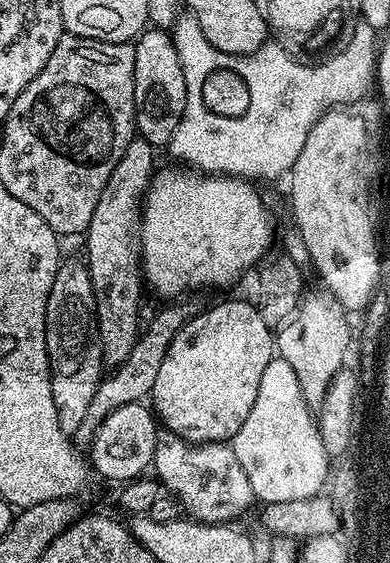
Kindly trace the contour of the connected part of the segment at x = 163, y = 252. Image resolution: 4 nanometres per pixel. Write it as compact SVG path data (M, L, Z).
M186 168L159 171L151 182L153 192L144 206L143 260L140 265L145 283L158 296L186 296L201 288L230 288L253 269L274 240L274 220L249 179L238 174L205 176Z

